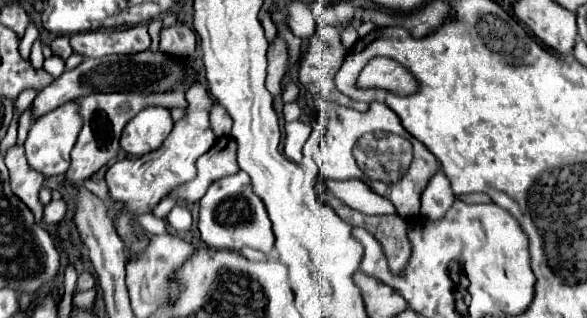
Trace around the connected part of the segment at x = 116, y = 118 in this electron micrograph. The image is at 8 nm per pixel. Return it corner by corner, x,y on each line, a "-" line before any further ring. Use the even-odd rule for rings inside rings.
172,90
168,94
136,94
136,92
112,92
112,94
90,94
84,98
76,98
80,104
80,114
84,116
84,126
78,136
78,142
72,150
72,162
68,172
64,174
64,180
72,186
82,186
96,170
100,170
108,160
112,160
118,154
118,140
124,130
124,126
138,114
140,110
148,106
164,106
164,108
186,108
184,90

